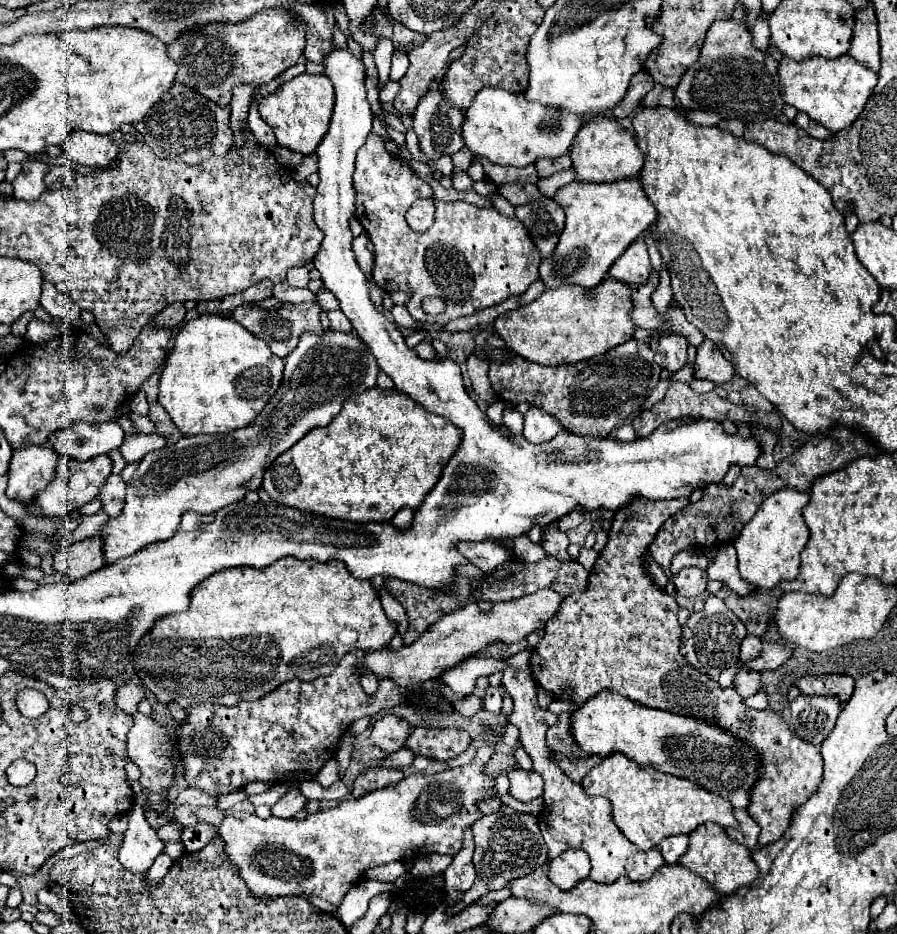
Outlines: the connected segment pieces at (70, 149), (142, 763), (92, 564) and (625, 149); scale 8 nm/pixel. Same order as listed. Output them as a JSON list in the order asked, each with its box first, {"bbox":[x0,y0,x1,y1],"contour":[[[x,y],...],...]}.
[{"bbox":[62,131,118,167],"contour":[[[74,131],[62,145],[74,163],[88,167],[106,167],[118,155],[118,147],[108,135],[92,135],[86,131]]]},{"bbox":[128,713,176,813],"contour":[[[136,713],[132,719],[134,719],[134,725],[128,733],[128,757],[132,757],[132,761],[140,767],[140,785],[144,791],[148,791],[148,795],[146,793],[136,795],[136,803],[146,809],[148,807],[146,801],[148,801],[154,811],[162,813],[166,809],[162,789],[168,789],[172,785],[172,773],[174,773],[172,749],[176,749],[176,747],[170,745],[170,737],[150,715]]]},{"bbox":[54,535,104,579],"contour":[[[94,535],[72,543],[70,549],[60,549],[54,555],[54,569],[70,579],[82,579],[104,565],[102,537]]]},{"bbox":[570,115,644,183],"contour":[[[594,115],[586,121],[576,139],[570,145],[570,157],[578,179],[592,181],[592,183],[606,183],[606,181],[620,181],[628,177],[636,177],[644,165],[644,157],[638,149],[636,137],[624,129],[616,119],[606,115]]]}]

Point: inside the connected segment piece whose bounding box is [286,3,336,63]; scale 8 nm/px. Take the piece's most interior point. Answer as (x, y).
(320, 21)

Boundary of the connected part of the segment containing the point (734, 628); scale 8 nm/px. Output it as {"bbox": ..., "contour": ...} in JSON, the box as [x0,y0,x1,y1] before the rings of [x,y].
{"bbox":[680,595,746,679],"contour":[[[710,595],[706,599],[706,607],[698,613],[692,613],[688,617],[686,625],[682,625],[680,653],[698,671],[710,675],[712,679],[718,679],[722,669],[726,669],[738,661],[740,643],[744,637],[746,637],[746,627],[740,623],[740,619],[736,619],[736,615],[724,605],[724,601],[720,597]]]}

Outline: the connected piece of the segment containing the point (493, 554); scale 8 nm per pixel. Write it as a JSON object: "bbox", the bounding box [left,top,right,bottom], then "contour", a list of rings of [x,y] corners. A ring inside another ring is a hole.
{"bbox":[456,543,508,574],"contour":[[[456,543],[456,549],[464,559],[468,559],[472,565],[482,569],[485,574],[491,573],[502,561],[508,559],[508,551],[500,547],[498,543]]]}

